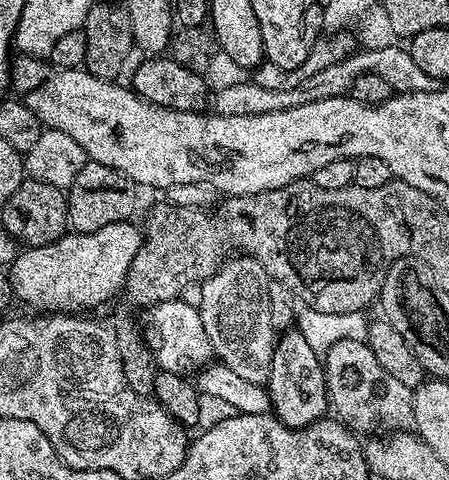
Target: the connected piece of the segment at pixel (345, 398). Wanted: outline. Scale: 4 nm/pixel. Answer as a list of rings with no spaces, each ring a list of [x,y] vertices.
[[[341,338],[322,354],[321,360],[330,408],[348,429],[375,429],[383,424],[387,431],[407,431],[414,426],[412,386],[393,379],[393,375],[377,363],[377,355],[373,355],[366,340]]]

